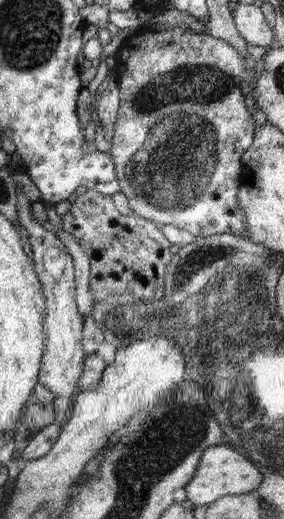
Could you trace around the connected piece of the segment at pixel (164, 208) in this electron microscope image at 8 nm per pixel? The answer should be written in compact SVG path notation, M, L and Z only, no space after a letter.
M184 26L161 31L144 28L136 35L127 35L121 47L122 49L115 54L118 66L113 69L114 73L116 73L115 80L120 90L120 108L118 109L115 135L111 141L112 145L109 155L112 157L113 163L116 164L116 176L120 180L121 193L127 197L133 215L143 217L142 220L144 221L158 221L160 225L174 225L196 237L215 234L248 237L247 216L245 215L245 210L241 208L239 201L237 201L237 192L239 192L240 180L242 179L241 170L243 170L241 157L255 141L255 119L251 119L251 113L245 109L243 93L239 89L241 77L245 73L246 61L244 56L231 43L225 43L225 40L217 39L216 36L206 33L198 34Z

